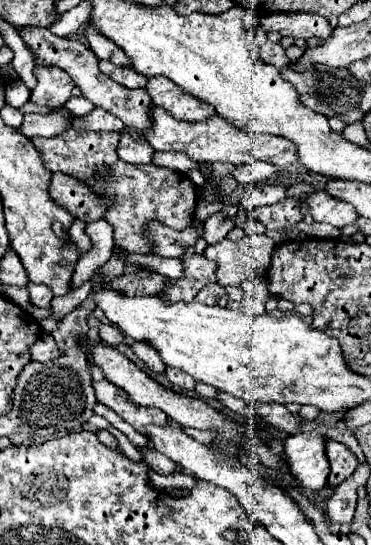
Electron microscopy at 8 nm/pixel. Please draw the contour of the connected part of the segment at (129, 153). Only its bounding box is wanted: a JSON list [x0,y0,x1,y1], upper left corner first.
[117,132,153,164]

